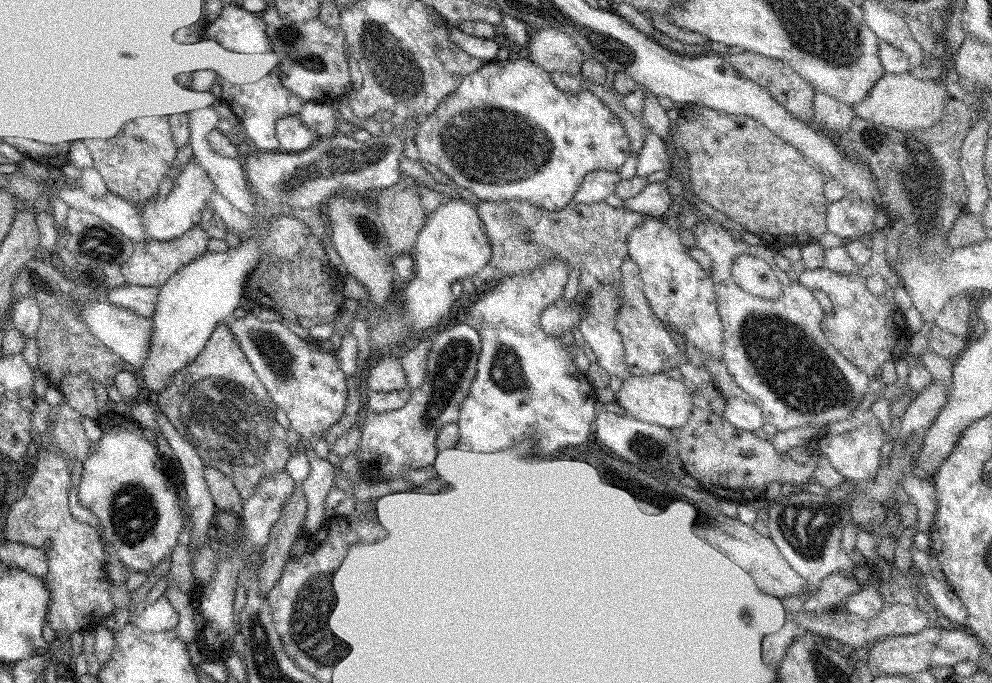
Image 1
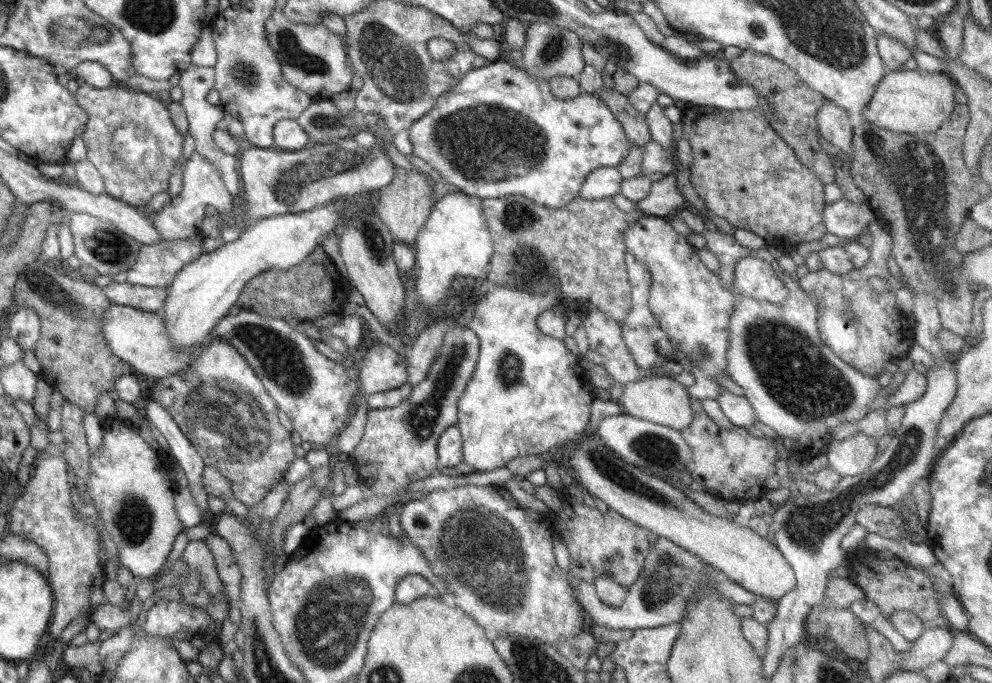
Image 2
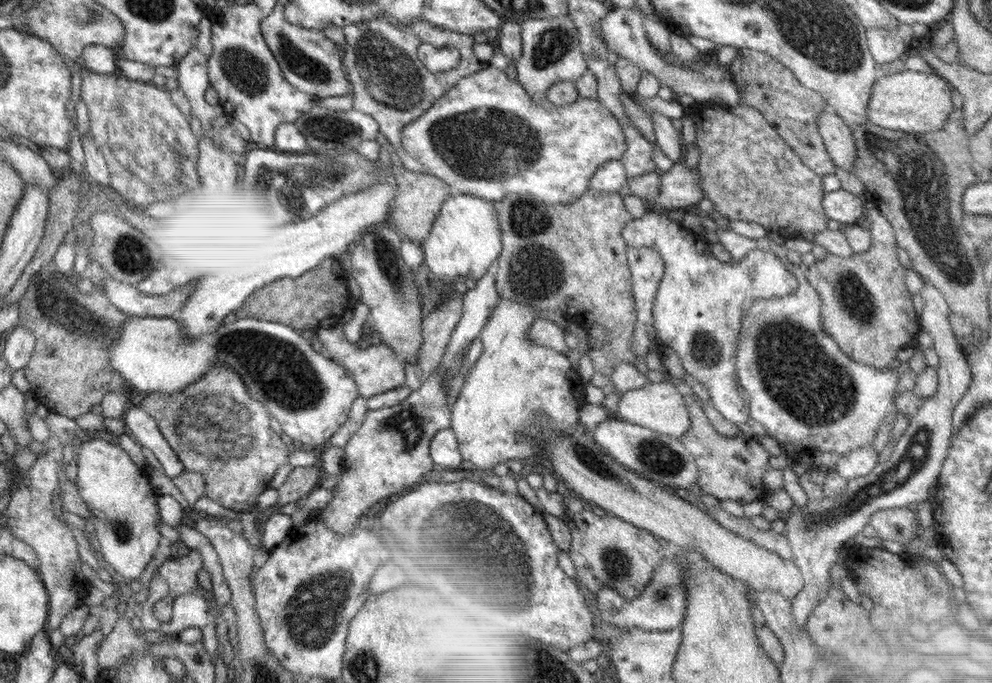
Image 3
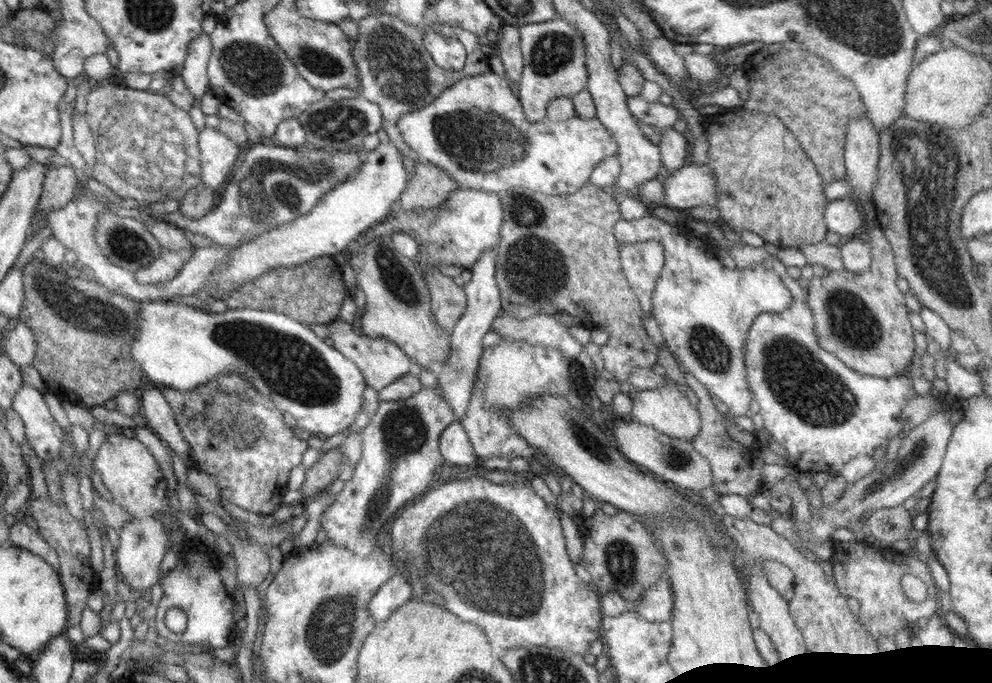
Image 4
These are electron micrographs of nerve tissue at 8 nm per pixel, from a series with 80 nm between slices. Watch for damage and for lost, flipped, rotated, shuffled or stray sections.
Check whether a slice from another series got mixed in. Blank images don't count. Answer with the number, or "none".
none

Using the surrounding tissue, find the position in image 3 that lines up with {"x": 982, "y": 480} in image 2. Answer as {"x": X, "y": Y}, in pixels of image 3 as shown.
{"x": 990, "y": 481}

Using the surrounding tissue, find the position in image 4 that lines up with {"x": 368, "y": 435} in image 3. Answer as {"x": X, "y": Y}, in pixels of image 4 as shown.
{"x": 382, "y": 427}

